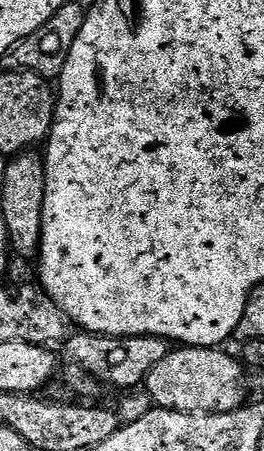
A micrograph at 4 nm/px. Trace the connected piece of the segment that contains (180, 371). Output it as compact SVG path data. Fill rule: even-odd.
M175 347L146 375L144 389L154 399L153 403L159 408L176 410L177 412L231 412L247 403L246 376L241 359L232 357L222 348L188 348Z

